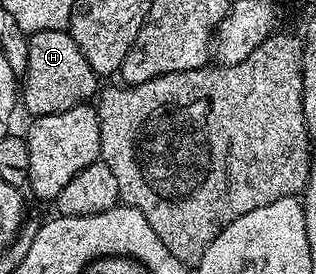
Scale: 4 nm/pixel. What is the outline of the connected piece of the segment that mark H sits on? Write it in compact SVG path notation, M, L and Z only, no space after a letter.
M48 30L29 35L27 72L19 82L19 102L30 110L30 115L42 118L86 105L98 93L97 82L99 76L91 64L87 64L87 56L79 52L79 44L75 44L68 30Z

